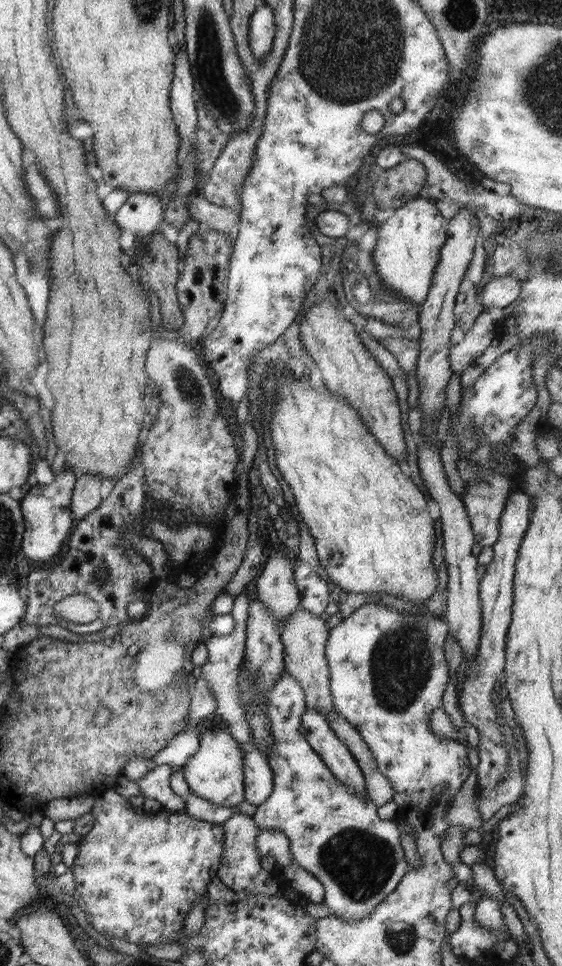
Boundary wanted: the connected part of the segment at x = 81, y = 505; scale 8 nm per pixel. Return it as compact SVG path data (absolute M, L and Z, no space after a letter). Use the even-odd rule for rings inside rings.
M94 474L78 475L70 503L74 527L89 512L96 510L100 506L103 501L100 490L102 490L100 476L94 476Z

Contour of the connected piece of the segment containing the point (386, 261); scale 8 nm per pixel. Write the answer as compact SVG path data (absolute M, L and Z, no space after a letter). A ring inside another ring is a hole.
M418 196L408 200L404 206L390 213L377 227L378 239L372 258L380 282L398 298L410 300L418 309L430 292L432 276L440 258L440 249L444 245L448 220L440 214L434 202Z

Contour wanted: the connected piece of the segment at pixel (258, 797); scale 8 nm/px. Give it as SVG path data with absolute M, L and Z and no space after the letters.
M246 746L244 750L244 800L260 806L273 789L273 772L268 758L260 750Z

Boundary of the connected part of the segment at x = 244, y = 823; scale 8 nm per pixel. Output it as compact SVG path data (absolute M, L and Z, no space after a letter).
M238 812L221 825L224 827L224 852L222 852L220 866L216 870L218 878L234 892L282 897L284 885L277 880L273 871L267 870L265 861L257 854L256 835L260 828L256 825L253 816Z

